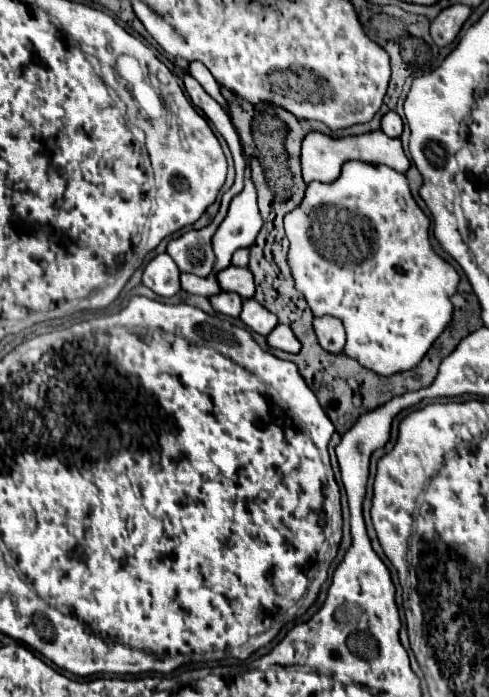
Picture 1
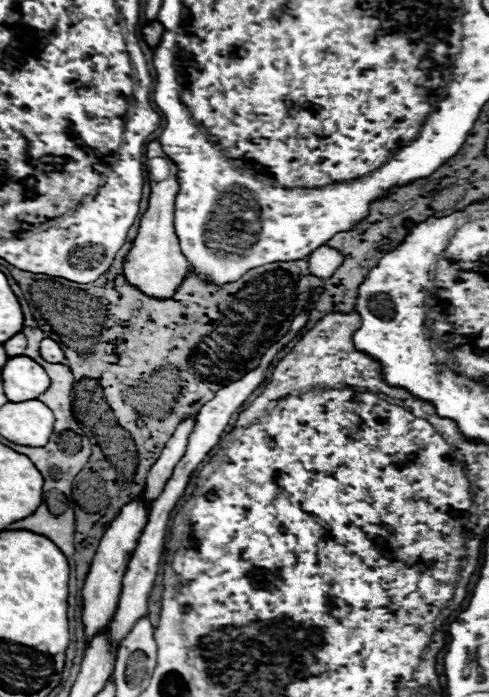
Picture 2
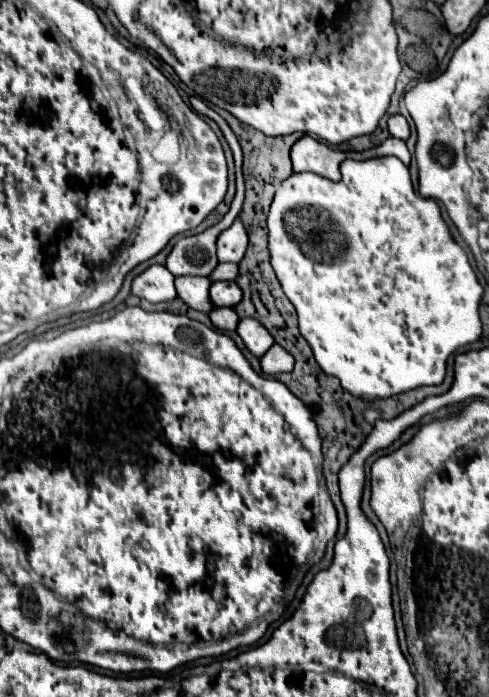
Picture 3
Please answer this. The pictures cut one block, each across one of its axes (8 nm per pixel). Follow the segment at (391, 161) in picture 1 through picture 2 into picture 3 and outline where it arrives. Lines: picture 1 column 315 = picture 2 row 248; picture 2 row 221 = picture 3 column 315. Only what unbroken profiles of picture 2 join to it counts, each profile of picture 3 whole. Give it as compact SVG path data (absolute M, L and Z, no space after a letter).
M302 136L290 154L294 172L314 172L334 182L338 180L338 166L348 158L346 152L332 150L310 136Z

